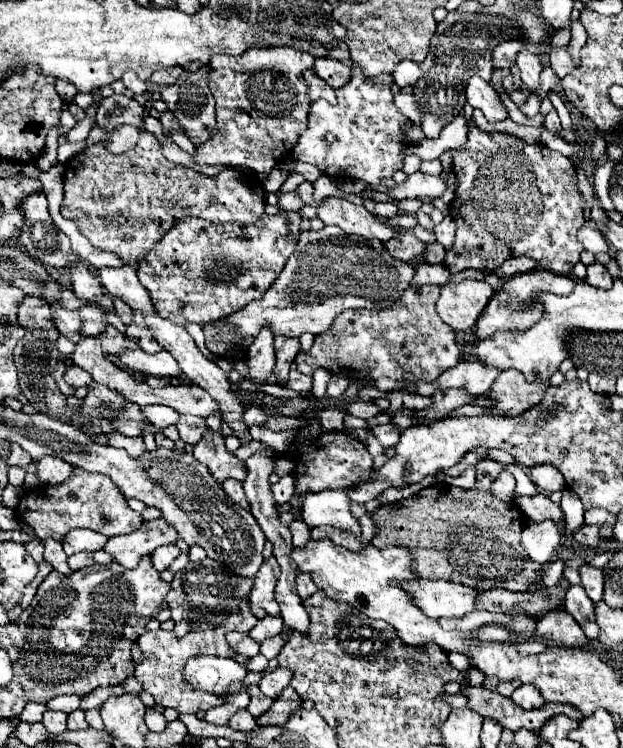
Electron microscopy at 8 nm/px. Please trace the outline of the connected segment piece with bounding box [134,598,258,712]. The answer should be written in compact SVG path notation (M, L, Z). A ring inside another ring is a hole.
M242 598L240 600L240 610L234 612L234 614L222 616L222 622L218 626L212 626L212 628L206 628L206 630L194 630L194 632L188 632L182 638L178 638L172 630L162 630L162 628L156 630L156 632L146 632L138 638L138 646L144 654L144 658L136 666L134 676L142 684L143 690L154 696L156 704L160 704L164 708L176 708L178 712L198 712L198 710L210 710L210 708L222 706L226 702L224 696L196 690L192 684L188 684L184 680L184 666L190 658L204 656L204 654L234 658L236 652L228 646L226 634L232 632L232 630L250 630L256 622L258 622L258 618L250 612L250 600Z

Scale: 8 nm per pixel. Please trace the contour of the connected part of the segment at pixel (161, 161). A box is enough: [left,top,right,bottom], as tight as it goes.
[62,130,264,264]

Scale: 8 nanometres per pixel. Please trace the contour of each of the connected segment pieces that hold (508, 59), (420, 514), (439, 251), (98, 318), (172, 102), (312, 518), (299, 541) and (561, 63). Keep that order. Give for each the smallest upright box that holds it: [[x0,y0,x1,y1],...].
[[492,42,524,68],[372,460,544,592],[424,242,446,264],[78,304,106,336],[160,66,216,144],[302,490,360,536],[290,520,310,548],[548,46,576,78]]

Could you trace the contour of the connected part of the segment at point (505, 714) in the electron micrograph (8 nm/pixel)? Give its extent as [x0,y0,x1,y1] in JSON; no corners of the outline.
[462,686,582,732]

